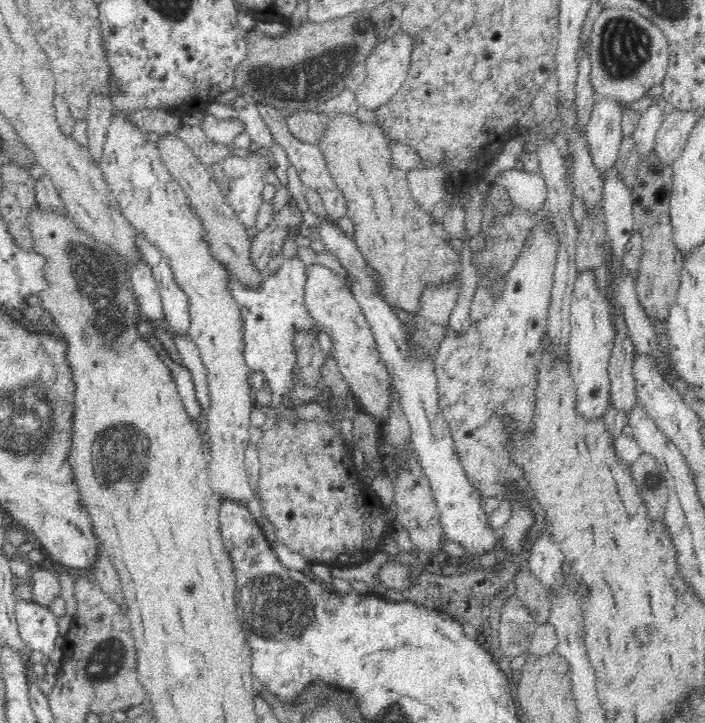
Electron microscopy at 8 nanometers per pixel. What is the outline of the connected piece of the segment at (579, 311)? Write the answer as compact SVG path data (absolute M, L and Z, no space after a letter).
M594 270L583 272L577 278L570 308L571 334L567 350L569 374L576 385L576 411L585 419L598 420L609 417L608 406L611 394L611 378L608 367L612 347L614 346L615 329L608 311L608 304L602 297L596 284Z

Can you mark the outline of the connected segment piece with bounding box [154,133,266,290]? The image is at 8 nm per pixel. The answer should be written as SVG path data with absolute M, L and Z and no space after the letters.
M164 134L156 142L163 163L170 171L173 179L178 182L191 202L197 217L202 221L209 249L216 260L221 261L228 268L231 276L248 286L260 288L266 274L258 271L250 261L251 238L253 231L248 230L235 215L235 212L226 204L225 196L208 171L207 165L200 162L192 149L181 139L173 134Z

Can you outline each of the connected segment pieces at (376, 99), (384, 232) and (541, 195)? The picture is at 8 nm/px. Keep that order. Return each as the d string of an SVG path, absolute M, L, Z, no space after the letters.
M402 32L379 40L366 60L364 60L367 75L363 81L364 83L355 92L358 106L362 106L366 110L374 110L374 108L378 108L382 102L387 102L398 92L398 89L406 80L410 64L412 64L411 52L413 49L413 40L414 38L410 37L408 33Z
M343 113L332 114L328 120L328 128L324 136L320 136L317 146L324 153L328 172L338 188L343 192L347 216L353 222L354 233L352 239L365 259L366 265L378 273L380 279L381 298L390 306L405 309L408 314L415 314L418 319L416 330L405 327L411 344L419 346L425 356L435 357L440 344L452 334L449 324L438 326L423 320L418 316L421 305L421 294L427 287L440 287L455 280L455 275L462 272L460 264L460 251L454 250L446 243L446 235L429 214L420 209L419 204L411 195L407 181L407 173L397 166L392 167L392 153L383 128L378 123L366 123L354 116Z
M515 169L503 170L497 174L495 182L509 192L514 203L521 206L527 203L532 209L540 208L547 199L545 181L539 173Z

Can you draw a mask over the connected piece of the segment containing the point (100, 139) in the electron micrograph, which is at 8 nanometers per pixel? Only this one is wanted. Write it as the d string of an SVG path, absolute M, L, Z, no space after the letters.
M94 94L89 98L89 108L86 114L88 150L92 159L99 164L101 150L105 141L105 136L109 127L109 122L113 117L112 99L110 96Z

